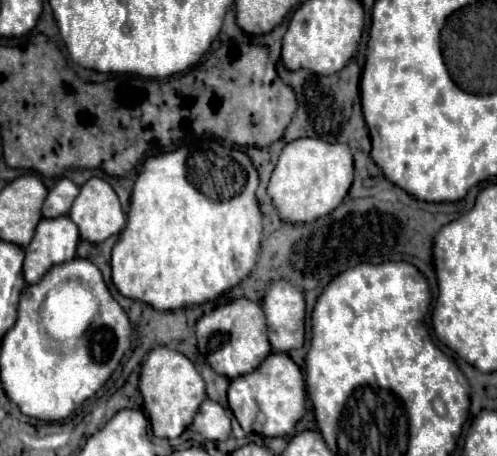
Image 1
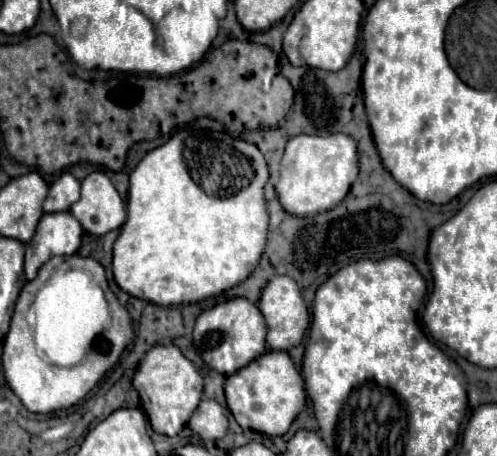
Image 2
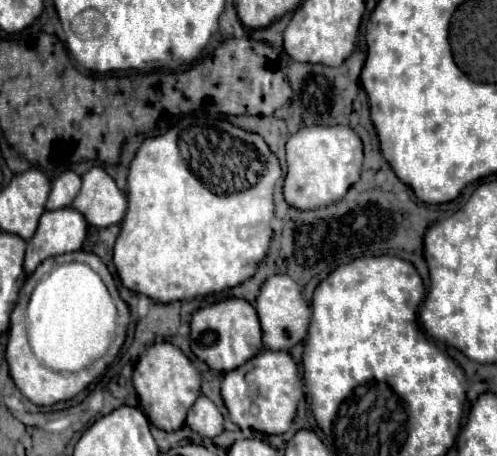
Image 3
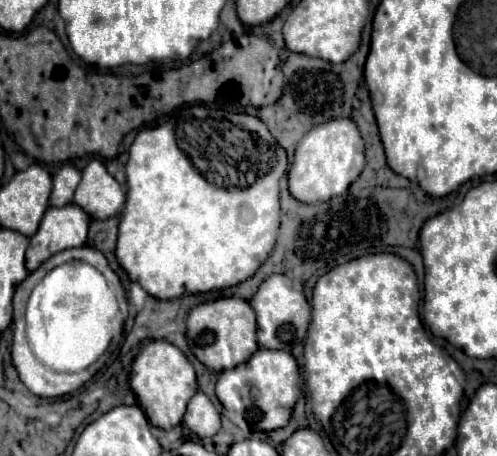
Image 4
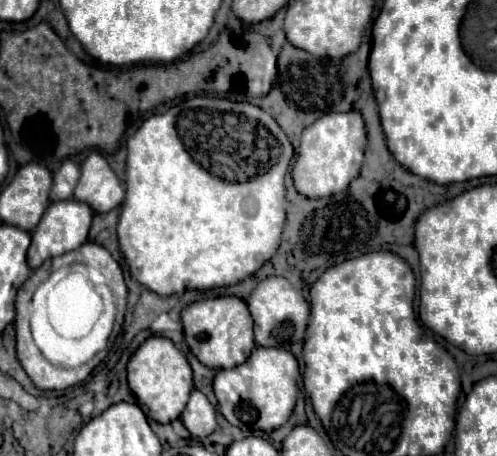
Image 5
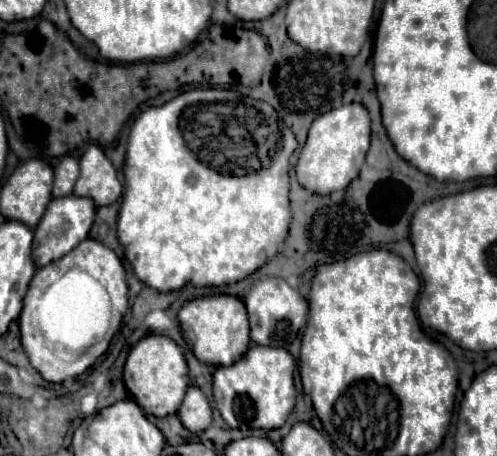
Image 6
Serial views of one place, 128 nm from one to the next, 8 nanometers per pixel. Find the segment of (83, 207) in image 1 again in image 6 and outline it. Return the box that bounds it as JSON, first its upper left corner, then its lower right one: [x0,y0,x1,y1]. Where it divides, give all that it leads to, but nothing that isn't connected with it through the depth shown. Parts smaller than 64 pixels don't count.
[74,146,122,206]

